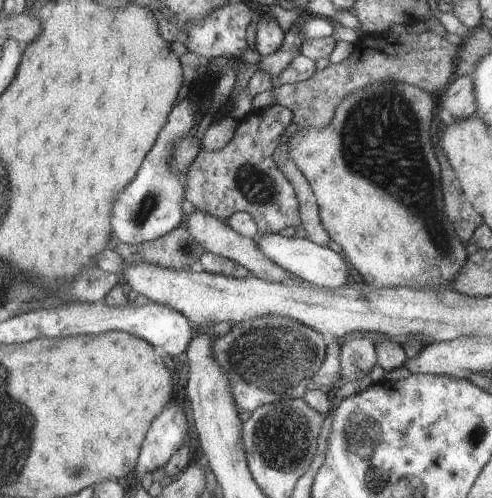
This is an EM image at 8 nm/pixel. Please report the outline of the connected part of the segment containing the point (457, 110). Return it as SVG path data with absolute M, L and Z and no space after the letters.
M456 76L440 94L440 108L444 116L453 120L466 120L476 114L476 100L472 76Z

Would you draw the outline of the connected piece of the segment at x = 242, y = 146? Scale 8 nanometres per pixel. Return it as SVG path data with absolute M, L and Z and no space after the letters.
M273 105L254 110L247 119L238 123L234 137L223 150L209 152L203 150L188 169L187 198L197 210L228 220L236 212L250 214L261 235L279 233L285 228L298 228L303 224L302 211L299 209L298 194L287 176L279 169L275 155L280 145L285 143L285 131L293 124L294 114L282 105Z

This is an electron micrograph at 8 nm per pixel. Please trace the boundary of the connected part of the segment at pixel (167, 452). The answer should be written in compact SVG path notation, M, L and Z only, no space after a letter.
M172 404L172 407L164 408L147 435L147 441L140 452L138 466L133 473L136 482L140 481L148 472L153 473L160 467L164 467L172 456L188 443L188 418L182 406Z

